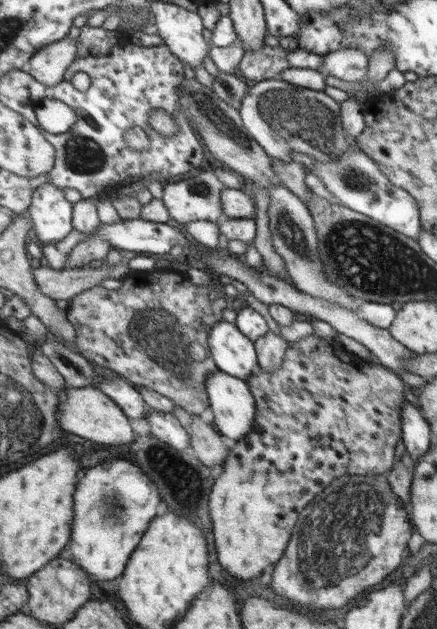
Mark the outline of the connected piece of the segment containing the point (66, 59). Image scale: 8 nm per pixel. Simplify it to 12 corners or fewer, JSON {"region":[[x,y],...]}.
{"region":[[78,39],[43,47],[25,72],[48,86],[58,84],[77,60]]}

